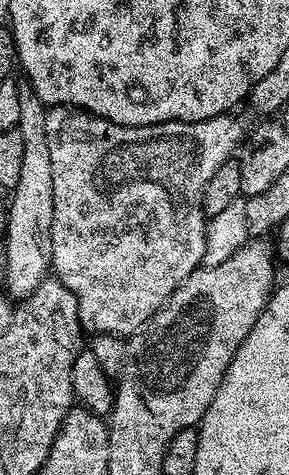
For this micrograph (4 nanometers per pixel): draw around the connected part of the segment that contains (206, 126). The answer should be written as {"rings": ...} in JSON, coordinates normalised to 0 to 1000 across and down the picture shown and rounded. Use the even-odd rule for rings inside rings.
{"rings":[[[173,225],[159,238],[152,255],[152,272],[166,280],[166,324],[180,337],[180,406],[187,408],[187,446],[180,448],[180,556],[183,577],[197,583],[221,602],[246,613],[270,636],[270,665],[284,678],[284,695],[298,701],[325,705],[401,705],[412,709],[446,709],[502,688],[505,678],[588,629],[588,619],[599,617],[637,589],[644,589],[668,571],[685,562],[702,560],[709,541],[709,495],[720,455],[709,436],[699,432],[699,411],[713,402],[720,381],[734,381],[734,364],[747,364],[747,356],[761,356],[761,347],[775,347],[803,328],[827,316],[830,303],[855,291],[855,269],[837,269],[837,259],[820,251],[820,240],[785,238],[751,242],[730,251],[706,255],[678,255],[675,259],[626,259],[623,255],[581,255],[578,259],[529,259],[526,263],[498,263],[495,267],[446,267],[443,263],[401,263],[388,255],[374,255],[343,242],[318,242],[304,234],[260,229],[253,225]]]}

